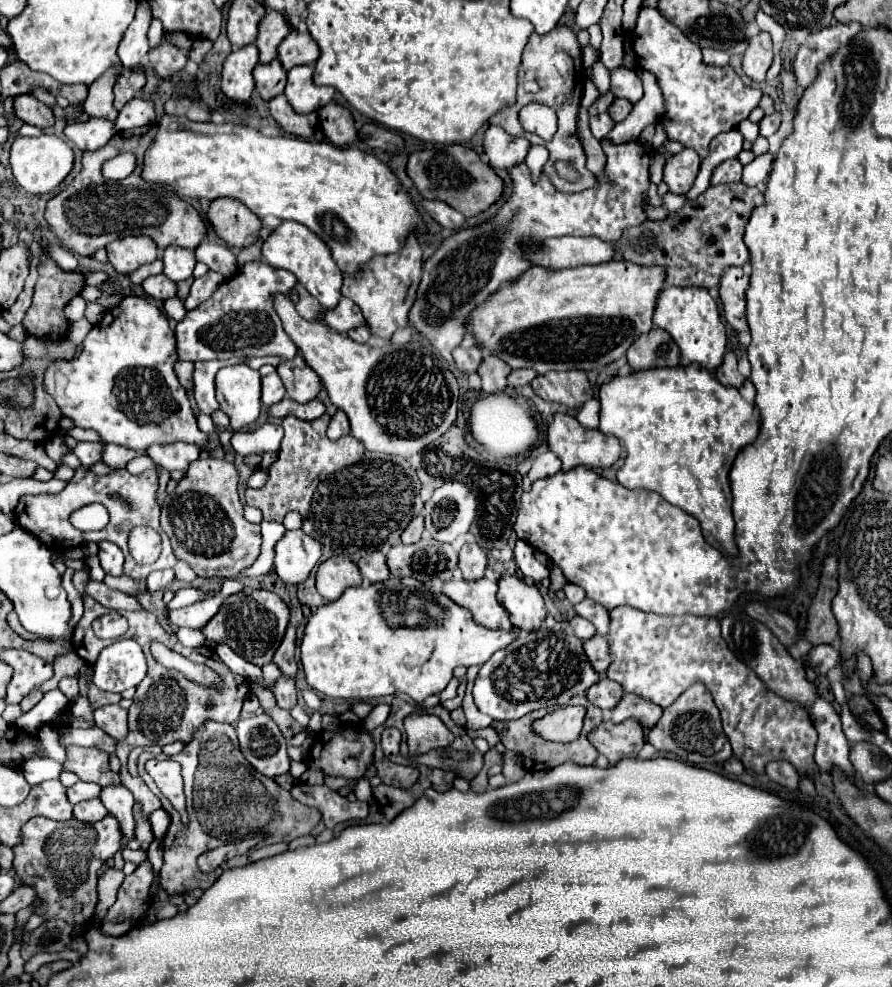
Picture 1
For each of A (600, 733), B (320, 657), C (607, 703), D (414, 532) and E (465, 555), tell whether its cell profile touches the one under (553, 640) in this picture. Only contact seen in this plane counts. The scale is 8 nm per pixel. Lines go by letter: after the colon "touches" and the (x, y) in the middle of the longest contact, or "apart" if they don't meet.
A: apart
B: touches (499, 649)
C: touches (592, 684)
D: apart
E: apart

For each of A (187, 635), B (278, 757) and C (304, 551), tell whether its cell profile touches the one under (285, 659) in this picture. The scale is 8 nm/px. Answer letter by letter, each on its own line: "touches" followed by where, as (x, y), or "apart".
A: apart
B: apart
C: apart

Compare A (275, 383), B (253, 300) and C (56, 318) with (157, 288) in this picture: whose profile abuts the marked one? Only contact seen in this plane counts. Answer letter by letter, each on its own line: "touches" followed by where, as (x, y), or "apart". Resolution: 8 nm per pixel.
A: apart
B: apart
C: apart

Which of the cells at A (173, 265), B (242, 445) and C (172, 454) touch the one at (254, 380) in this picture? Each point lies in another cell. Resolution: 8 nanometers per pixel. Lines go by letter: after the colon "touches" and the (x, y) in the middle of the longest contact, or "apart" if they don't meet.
A: apart
B: touches (242, 428)
C: apart

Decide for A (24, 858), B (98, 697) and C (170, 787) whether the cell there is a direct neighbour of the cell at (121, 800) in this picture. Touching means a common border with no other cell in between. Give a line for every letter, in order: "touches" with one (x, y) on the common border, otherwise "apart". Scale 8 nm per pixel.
A: touches (119, 827)
B: apart
C: apart

